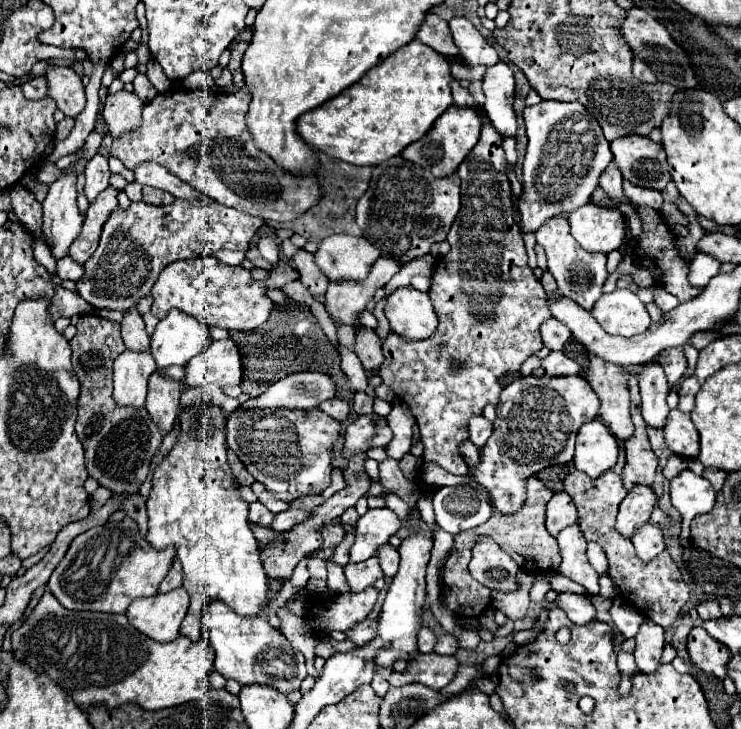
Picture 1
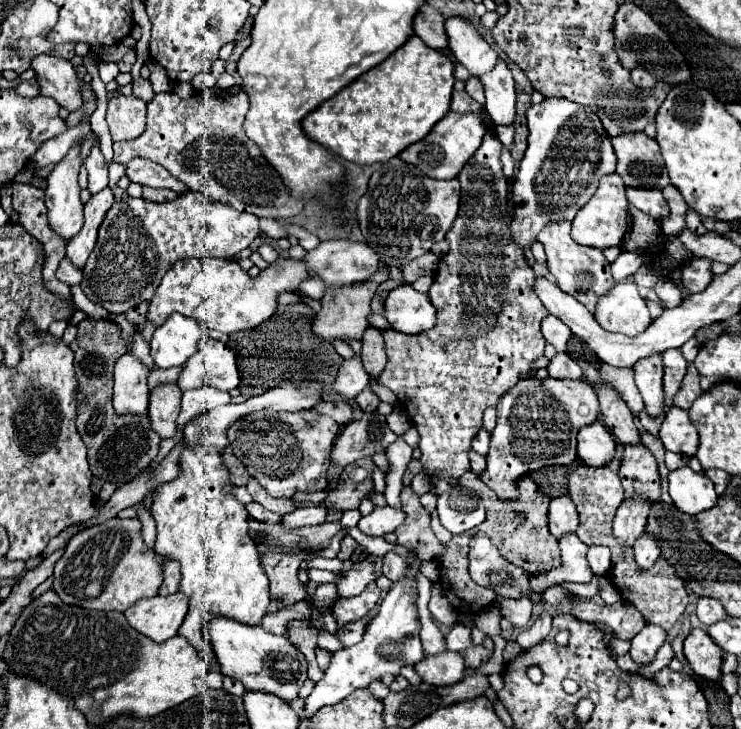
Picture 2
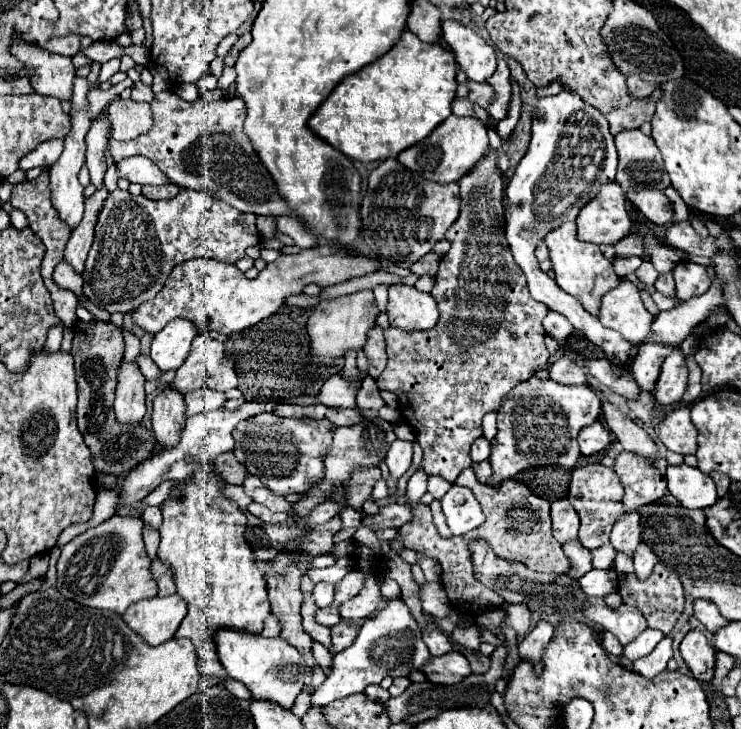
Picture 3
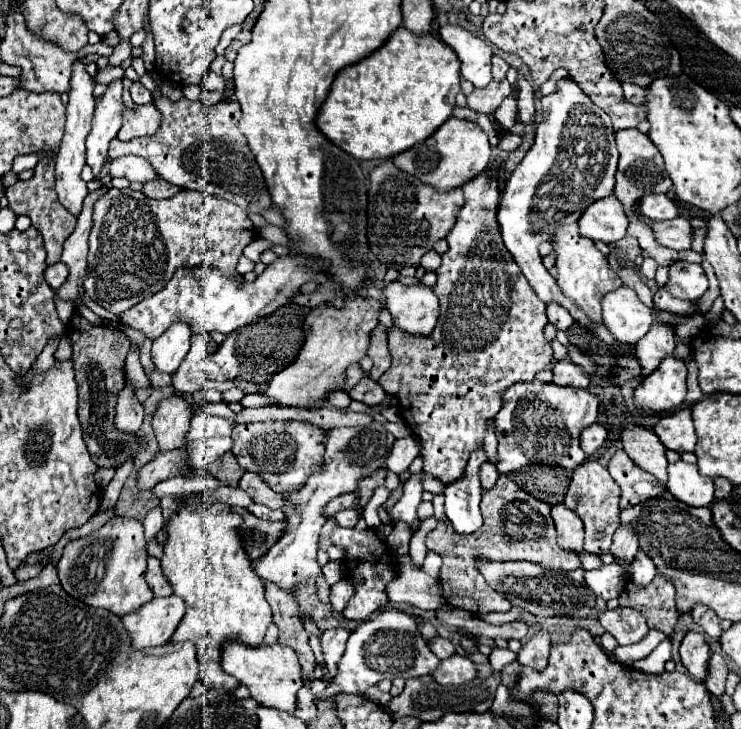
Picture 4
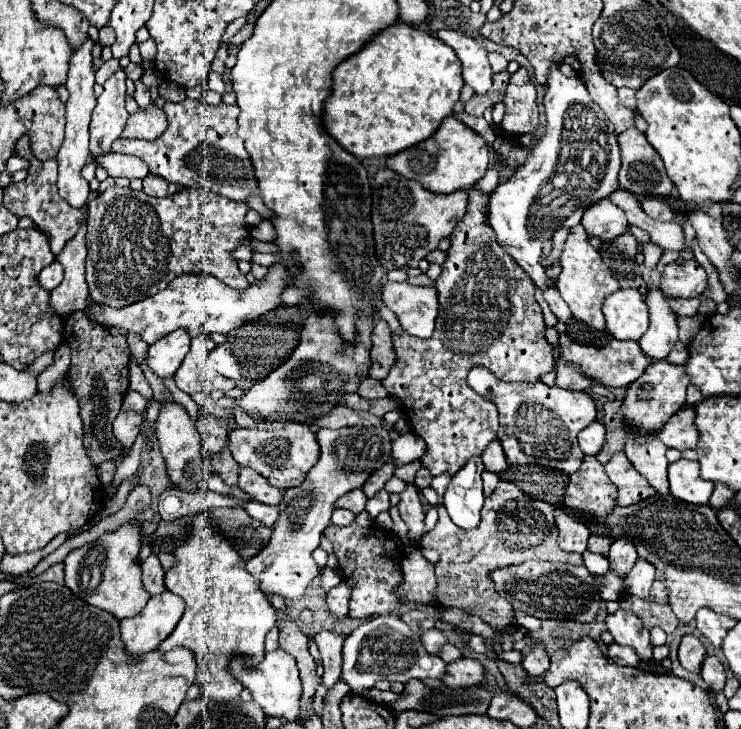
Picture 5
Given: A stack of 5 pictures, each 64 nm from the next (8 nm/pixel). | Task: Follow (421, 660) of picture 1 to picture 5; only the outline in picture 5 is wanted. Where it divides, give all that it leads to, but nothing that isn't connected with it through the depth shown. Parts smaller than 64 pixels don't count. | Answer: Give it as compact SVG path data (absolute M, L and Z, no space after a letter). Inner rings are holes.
M460 658L452 664L448 664L448 672L442 678L442 682L448 688L470 688L480 686L486 680L484 666L474 658Z

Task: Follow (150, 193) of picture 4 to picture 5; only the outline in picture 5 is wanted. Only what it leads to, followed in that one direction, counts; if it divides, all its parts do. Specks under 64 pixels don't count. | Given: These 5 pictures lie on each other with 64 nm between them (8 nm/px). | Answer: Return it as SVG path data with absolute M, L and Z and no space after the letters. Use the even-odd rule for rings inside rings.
M148 174L144 178L144 192L148 196L172 196L174 192L178 192L180 186L178 184L172 184L172 182L166 182L164 178L160 176L154 176L154 174Z

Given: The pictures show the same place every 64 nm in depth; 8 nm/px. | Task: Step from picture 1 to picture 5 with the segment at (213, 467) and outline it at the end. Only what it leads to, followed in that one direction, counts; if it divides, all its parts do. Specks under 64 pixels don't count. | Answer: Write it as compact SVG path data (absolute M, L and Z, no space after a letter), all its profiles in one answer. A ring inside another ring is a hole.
M206 512L198 514L194 518L190 538L176 548L174 556L176 556L178 564L166 572L164 582L166 582L166 590L178 594L186 602L186 610L184 610L180 622L176 624L174 632L158 646L158 650L168 652L178 646L192 650L192 654L196 658L196 666L198 666L196 684L200 686L202 696L214 698L216 702L234 702L240 698L242 684L230 674L230 670L228 670L230 660L244 658L246 668L258 666L258 662L264 658L264 638L276 624L276 612L270 606L268 598L260 592L258 580L246 572L244 562L238 556L238 552L234 550L234 546L226 538L222 538L216 530L212 530L210 516Z

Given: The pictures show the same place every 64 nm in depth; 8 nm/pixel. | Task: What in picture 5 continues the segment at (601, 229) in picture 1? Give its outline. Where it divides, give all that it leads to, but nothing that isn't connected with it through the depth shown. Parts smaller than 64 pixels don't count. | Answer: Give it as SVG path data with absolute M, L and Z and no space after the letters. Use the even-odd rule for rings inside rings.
M602 198L584 212L582 226L588 236L598 236L600 240L614 240L618 234L624 234L628 230L628 220L624 210L612 204L610 198Z

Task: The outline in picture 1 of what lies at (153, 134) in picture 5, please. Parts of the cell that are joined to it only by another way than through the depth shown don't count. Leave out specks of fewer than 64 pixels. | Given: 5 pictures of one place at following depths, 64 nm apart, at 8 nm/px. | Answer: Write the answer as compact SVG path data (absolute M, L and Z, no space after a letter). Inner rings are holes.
M120 90L106 98L102 118L108 124L112 138L118 138L130 130L138 130L138 126L142 124L142 106L144 102L136 94L126 90Z

